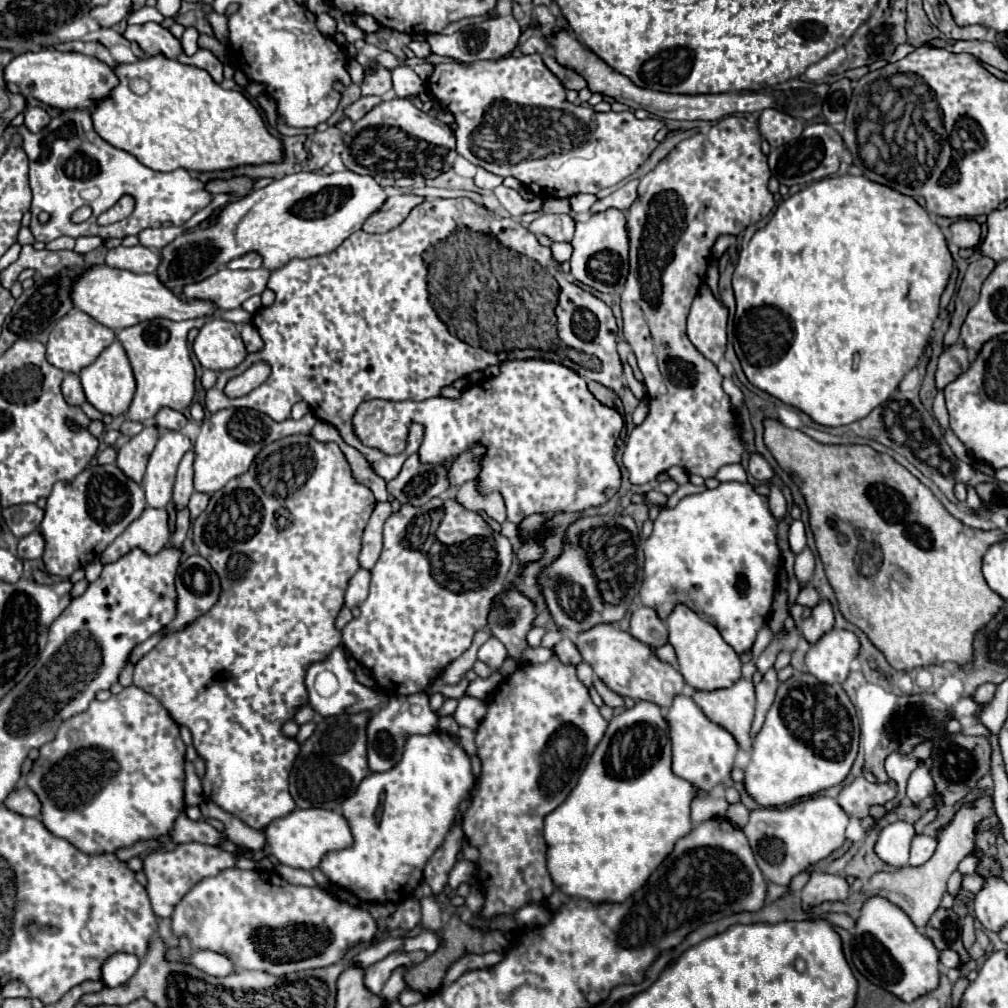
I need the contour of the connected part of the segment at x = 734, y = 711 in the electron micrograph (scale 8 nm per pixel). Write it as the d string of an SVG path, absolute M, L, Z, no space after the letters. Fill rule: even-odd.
M741 678L731 688L695 692L691 698L711 722L733 734L741 750L751 752L751 722L755 708L755 686L751 680Z

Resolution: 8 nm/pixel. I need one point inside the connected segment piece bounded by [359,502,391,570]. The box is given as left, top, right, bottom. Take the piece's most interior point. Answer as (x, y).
(371, 548)

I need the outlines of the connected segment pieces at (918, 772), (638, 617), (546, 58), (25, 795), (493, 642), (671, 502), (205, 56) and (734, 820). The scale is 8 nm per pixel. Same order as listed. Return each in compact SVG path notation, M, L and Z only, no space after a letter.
M929 758L924 761L921 766L917 766L907 782L907 798L913 802L913 804L919 804L923 802L931 790L933 790L933 780L931 780L930 768L933 764L933 758Z
M641 606L635 608L631 612L631 628L629 632L633 632L633 638L641 640L643 644L655 648L655 646L663 646L667 642L667 626L665 622L657 616L655 610Z
M551 48L543 54L543 62L563 82L565 88L571 88L571 90L579 92L587 86L587 82L583 82L583 78L579 78L579 74L575 74L575 70L567 70L567 66L559 66L559 62L555 62L555 58L551 54Z
M17 788L13 790L5 802L3 802L11 812L17 812L21 816L31 816L31 818L39 818L41 816L41 802L35 796L35 792L31 788Z
M489 638L479 648L479 660L485 662L487 666L491 666L493 670L497 670L503 664L505 658L507 658L507 650L505 650L505 646L497 638Z
M687 482L687 484L681 484L671 496L669 496L669 500L667 500L667 506L669 508L675 508L677 506L677 502L681 500L681 498L685 498L685 496L689 496L689 494L697 494L697 492L703 492L705 490L705 486L693 486L691 482Z
M199 50L199 52L193 54L193 56L183 56L183 62L207 70L207 72L211 74L213 82L217 82L217 84L223 82L223 64L221 64L221 62L215 58L215 54L211 54L209 50Z
M741 802L731 804L731 806L727 808L727 818L729 818L729 822L731 822L733 826L743 828L743 826L747 824L747 820L749 820L749 810L747 810Z

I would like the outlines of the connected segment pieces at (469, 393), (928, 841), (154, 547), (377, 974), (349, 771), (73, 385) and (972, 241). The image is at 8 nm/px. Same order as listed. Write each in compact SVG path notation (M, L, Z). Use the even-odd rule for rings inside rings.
M515 360L501 362L499 376L485 380L485 384L471 384L461 390L459 398L435 396L421 402L411 402L411 420L425 426L425 448L429 454L441 452L441 464L451 466L471 446L485 446L477 486L481 494L499 492L507 506L507 520L521 522L533 512L553 516L567 510L585 510L605 504L621 486L621 472L615 462L615 442L623 428L623 418L617 410L603 406L589 390L587 382L567 366L543 360Z
M917 834L913 840L911 840L911 852L909 852L909 864L911 866L921 866L925 864L931 854L935 852L935 846L937 846L937 840L931 838L931 836L925 836L925 834Z
M145 508L143 514L127 526L119 538L111 546L105 548L101 554L101 562L109 564L125 556L129 550L139 548L145 554L157 554L169 542L169 526L167 526L167 512L163 508Z
M393 952L389 956L385 956L383 960L371 964L369 968L365 968L365 986L367 990L371 990L373 994L381 994L383 984L387 982L387 978L391 976L391 972L397 966L411 966L411 958L405 952Z
M365 710L363 714L329 716L317 724L311 738L301 744L289 778L289 792L297 802L297 808L339 810L339 804L357 790L359 782L369 772L365 746L369 718L371 712Z
M71 372L65 374L63 384L61 384L61 392L63 392L63 398L67 400L67 404L81 406L87 400L85 394L83 394L83 386L81 386L79 376L77 374L71 374Z
M961 218L949 226L951 242L959 248L975 248L981 242L981 226L971 218Z

